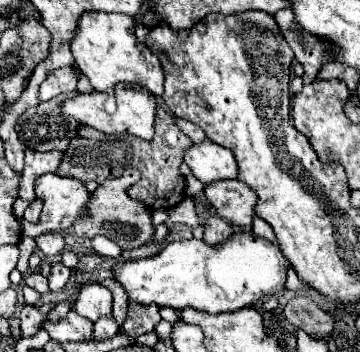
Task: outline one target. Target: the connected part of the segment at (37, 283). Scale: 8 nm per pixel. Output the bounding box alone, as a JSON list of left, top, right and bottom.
[24,272,50,294]

